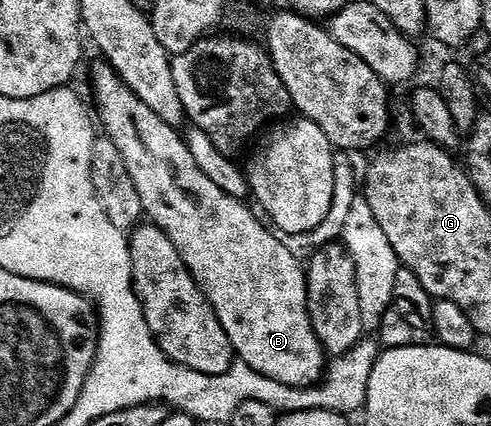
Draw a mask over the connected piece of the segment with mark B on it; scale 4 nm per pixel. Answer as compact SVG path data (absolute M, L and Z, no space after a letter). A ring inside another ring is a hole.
M105 61L97 62L90 67L90 87L94 90L94 103L98 106L97 122L104 135L111 139L123 155L128 177L139 193L145 218L159 227L180 253L190 276L220 321L233 354L256 373L286 386L306 387L319 382L328 359L309 321L303 264L298 264L297 257L281 243L283 240L261 218L258 220L245 207L247 204L243 200L232 198L224 193L224 189L212 185L208 177L204 177L185 138L160 117L156 117L156 113L152 113L152 109L148 109L148 105L144 105L136 93L132 93L129 85L114 72L114 66Z

